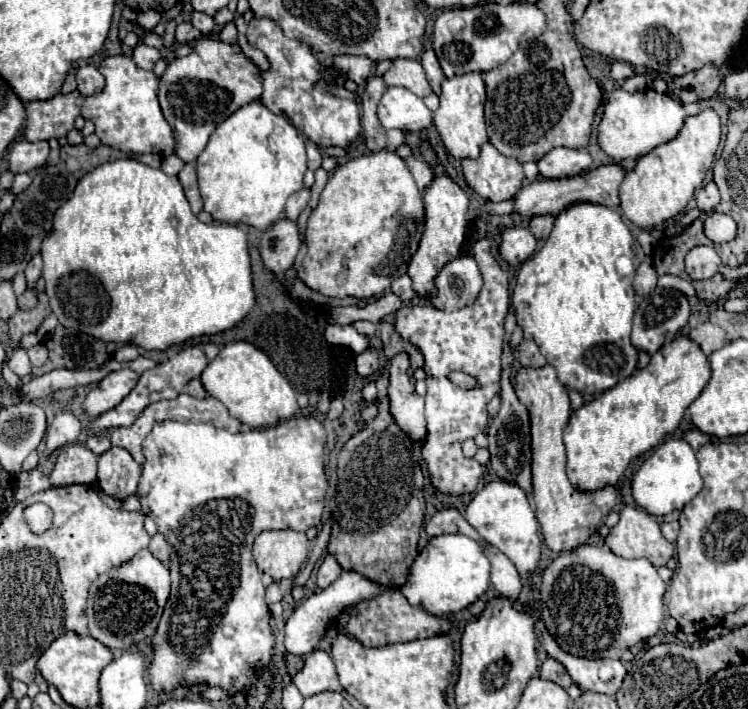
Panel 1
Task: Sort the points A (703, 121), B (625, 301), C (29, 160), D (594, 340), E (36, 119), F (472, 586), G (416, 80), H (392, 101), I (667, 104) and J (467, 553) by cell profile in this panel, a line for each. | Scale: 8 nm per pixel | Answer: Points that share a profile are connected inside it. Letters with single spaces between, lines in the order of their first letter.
A
B D
C
E
F J
G
H
I

